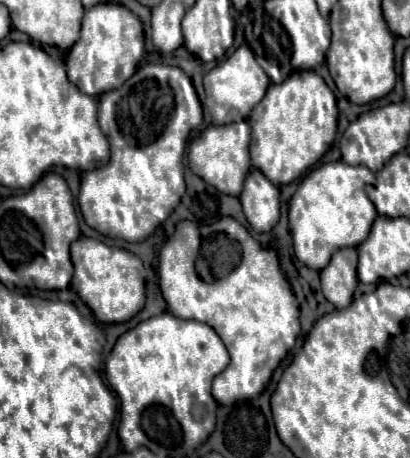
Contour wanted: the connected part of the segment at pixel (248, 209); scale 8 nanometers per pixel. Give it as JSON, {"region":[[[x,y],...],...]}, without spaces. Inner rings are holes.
{"region":[[[251,170],[239,196],[243,214],[255,232],[269,232],[279,220],[279,188],[259,170]]]}

